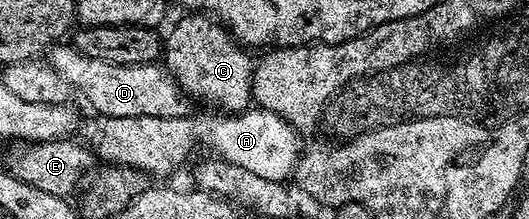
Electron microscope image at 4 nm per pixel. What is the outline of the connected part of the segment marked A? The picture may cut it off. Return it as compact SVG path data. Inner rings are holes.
M248 108L242 114L214 113L204 118L90 116L83 122L81 138L96 159L112 166L143 170L149 176L156 174L159 180L181 169L198 146L204 146L214 157L237 164L265 180L286 183L292 177L295 161L301 153L301 139L284 118L262 108Z

